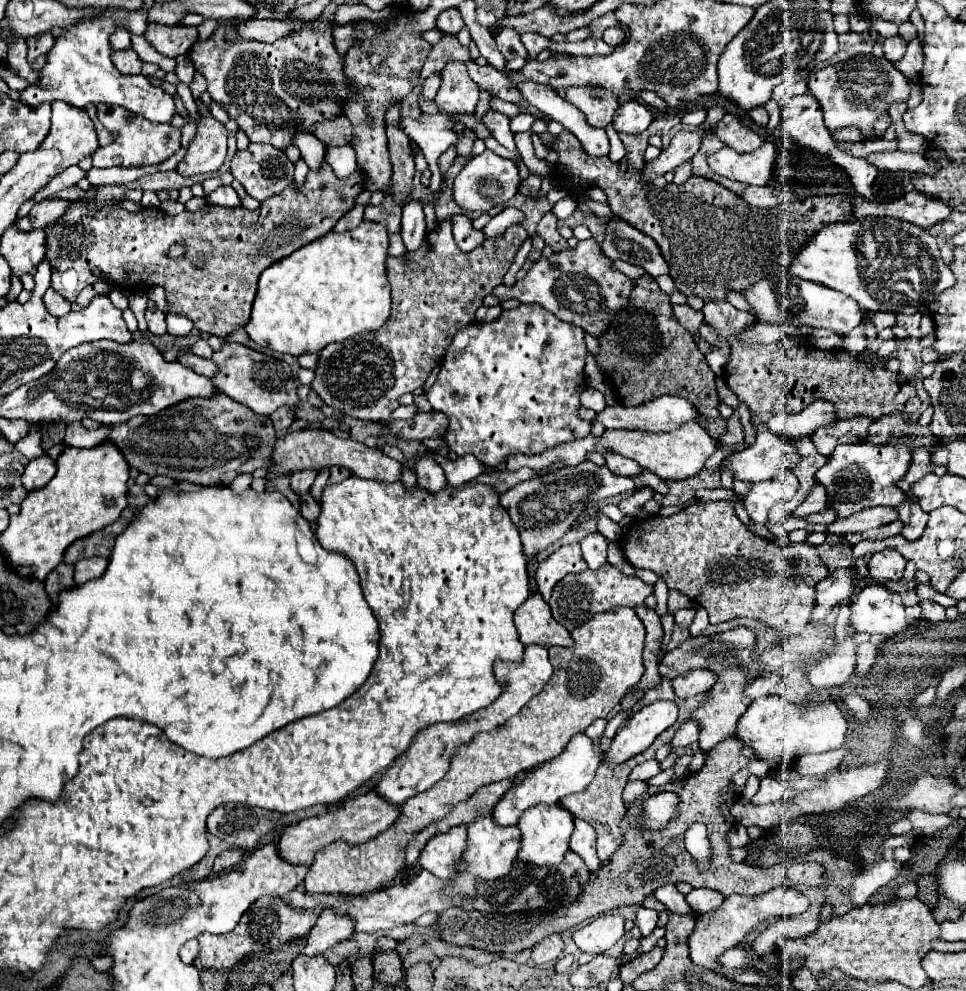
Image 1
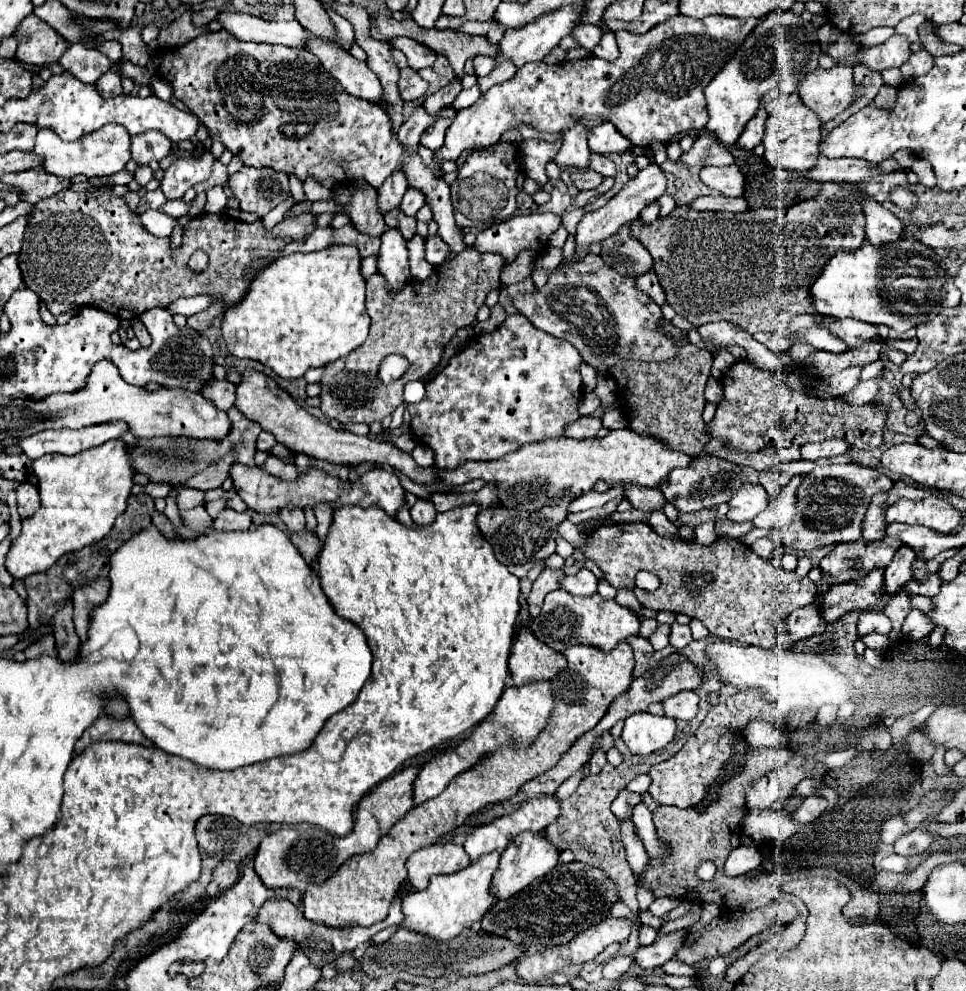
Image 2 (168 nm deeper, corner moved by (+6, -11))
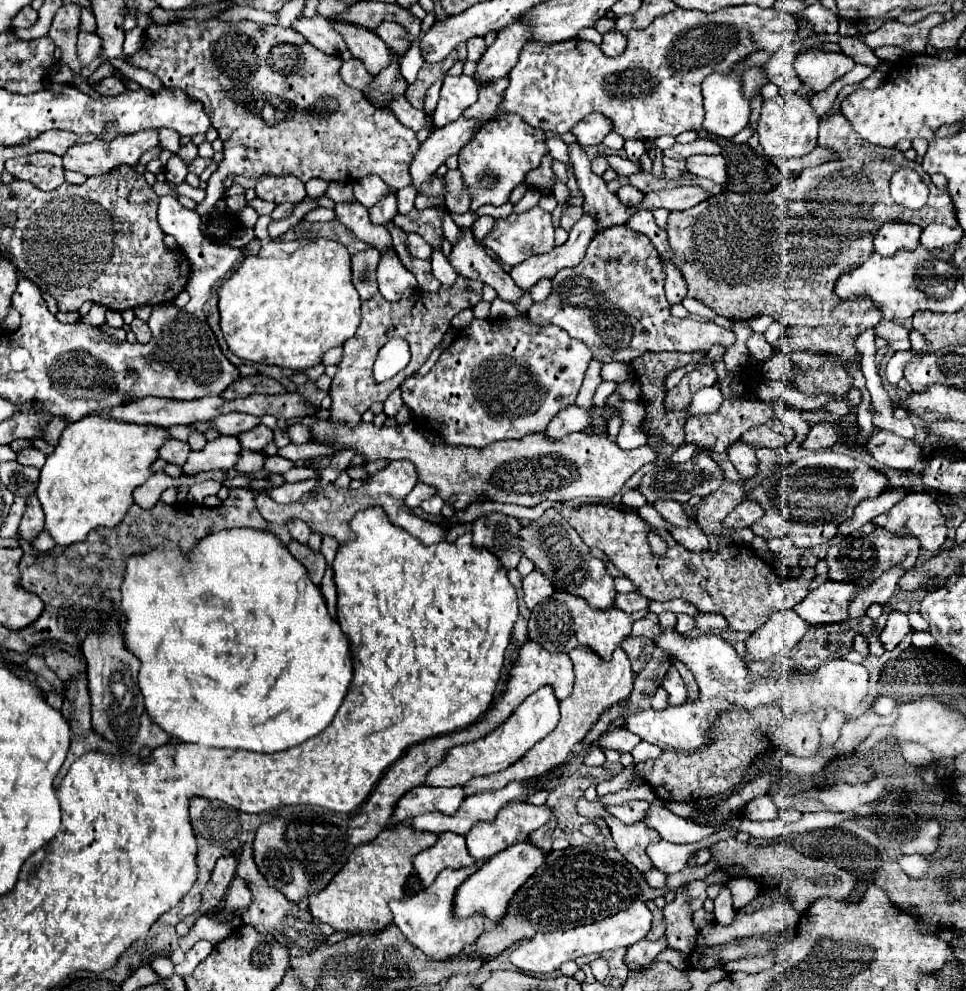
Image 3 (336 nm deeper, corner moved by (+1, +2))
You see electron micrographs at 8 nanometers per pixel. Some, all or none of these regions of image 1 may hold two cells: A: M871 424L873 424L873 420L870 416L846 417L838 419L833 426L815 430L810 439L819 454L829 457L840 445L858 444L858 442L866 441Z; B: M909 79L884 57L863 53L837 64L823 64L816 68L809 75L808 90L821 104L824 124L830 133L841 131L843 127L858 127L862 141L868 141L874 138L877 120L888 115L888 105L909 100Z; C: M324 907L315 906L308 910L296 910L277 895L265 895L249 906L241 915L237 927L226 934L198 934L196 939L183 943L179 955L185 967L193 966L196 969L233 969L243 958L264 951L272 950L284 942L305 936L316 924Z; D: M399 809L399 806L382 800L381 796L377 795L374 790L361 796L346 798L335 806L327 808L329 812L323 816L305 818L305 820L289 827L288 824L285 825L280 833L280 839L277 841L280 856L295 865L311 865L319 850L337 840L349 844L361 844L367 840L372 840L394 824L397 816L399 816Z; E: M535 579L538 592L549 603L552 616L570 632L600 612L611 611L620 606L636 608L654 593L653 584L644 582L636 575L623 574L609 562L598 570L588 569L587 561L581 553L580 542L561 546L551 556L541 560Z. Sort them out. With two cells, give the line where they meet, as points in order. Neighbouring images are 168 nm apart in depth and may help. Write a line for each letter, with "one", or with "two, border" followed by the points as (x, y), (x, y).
A: one
B: one
C: two, border (197, 939), (198, 952), (191, 962), (192, 965)
D: one
E: two, border (588, 569), (565, 575), (552, 588), (548, 602)

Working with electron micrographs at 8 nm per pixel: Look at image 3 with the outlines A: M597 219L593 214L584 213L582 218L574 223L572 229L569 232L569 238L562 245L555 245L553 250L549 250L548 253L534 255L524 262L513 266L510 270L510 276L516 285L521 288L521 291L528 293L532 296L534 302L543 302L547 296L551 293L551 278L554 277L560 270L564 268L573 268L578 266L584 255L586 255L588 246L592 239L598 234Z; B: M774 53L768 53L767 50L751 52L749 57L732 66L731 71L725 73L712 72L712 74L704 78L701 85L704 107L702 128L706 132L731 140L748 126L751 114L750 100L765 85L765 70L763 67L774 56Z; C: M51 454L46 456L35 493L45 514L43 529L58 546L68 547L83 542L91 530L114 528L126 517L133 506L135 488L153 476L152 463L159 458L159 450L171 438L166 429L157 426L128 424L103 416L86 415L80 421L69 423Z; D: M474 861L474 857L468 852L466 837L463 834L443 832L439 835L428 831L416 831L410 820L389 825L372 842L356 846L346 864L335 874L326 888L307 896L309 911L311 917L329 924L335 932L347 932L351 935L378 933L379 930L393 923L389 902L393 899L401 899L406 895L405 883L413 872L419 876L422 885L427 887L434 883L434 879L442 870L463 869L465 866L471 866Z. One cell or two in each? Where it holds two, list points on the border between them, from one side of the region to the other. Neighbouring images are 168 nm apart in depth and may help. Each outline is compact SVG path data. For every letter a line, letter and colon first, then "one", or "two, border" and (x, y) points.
A: two, border (550, 279), (542, 277), (528, 292)
B: two, border (762, 67), (752, 67), (742, 76), (742, 90), (750, 99)
C: one
D: two, border (440, 835), (432, 845), (417, 851), (411, 857), (412, 869), (414, 871)

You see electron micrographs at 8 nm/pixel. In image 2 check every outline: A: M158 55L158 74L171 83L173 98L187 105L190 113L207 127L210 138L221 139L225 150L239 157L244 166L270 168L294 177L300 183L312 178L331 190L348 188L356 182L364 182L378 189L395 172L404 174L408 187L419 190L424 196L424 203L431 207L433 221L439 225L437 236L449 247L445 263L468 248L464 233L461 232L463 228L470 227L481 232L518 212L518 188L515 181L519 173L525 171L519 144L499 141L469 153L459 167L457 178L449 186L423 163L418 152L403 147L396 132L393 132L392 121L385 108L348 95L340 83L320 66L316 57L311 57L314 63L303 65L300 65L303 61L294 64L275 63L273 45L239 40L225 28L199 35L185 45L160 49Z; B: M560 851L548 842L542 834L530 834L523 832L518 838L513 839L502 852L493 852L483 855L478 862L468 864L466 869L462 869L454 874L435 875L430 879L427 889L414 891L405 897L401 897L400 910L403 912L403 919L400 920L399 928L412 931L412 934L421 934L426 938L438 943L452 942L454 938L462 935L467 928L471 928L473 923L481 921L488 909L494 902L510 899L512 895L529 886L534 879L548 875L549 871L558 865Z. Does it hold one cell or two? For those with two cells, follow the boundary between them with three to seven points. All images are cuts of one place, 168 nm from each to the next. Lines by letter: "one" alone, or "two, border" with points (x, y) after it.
A: two, border (450, 186), (449, 196), (454, 221), (461, 229)
B: two, border (500, 852), (498, 865), (494, 870), (489, 888), (495, 901)

